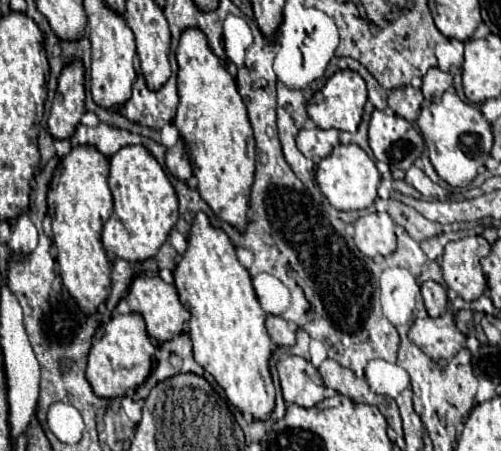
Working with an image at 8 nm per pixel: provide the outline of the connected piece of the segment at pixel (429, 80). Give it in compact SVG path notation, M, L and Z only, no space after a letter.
M438 67L428 69L428 73L422 77L422 93L426 101L438 101L444 91L452 87L452 75L440 71Z

